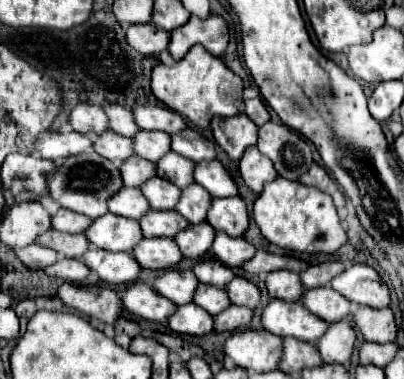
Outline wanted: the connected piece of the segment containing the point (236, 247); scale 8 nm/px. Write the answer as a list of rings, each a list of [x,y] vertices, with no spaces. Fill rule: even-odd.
[[[216,232],[212,242],[212,254],[228,266],[242,266],[242,262],[252,258],[250,254],[254,252],[256,248],[250,242],[246,242],[244,238],[232,238],[226,232]]]

